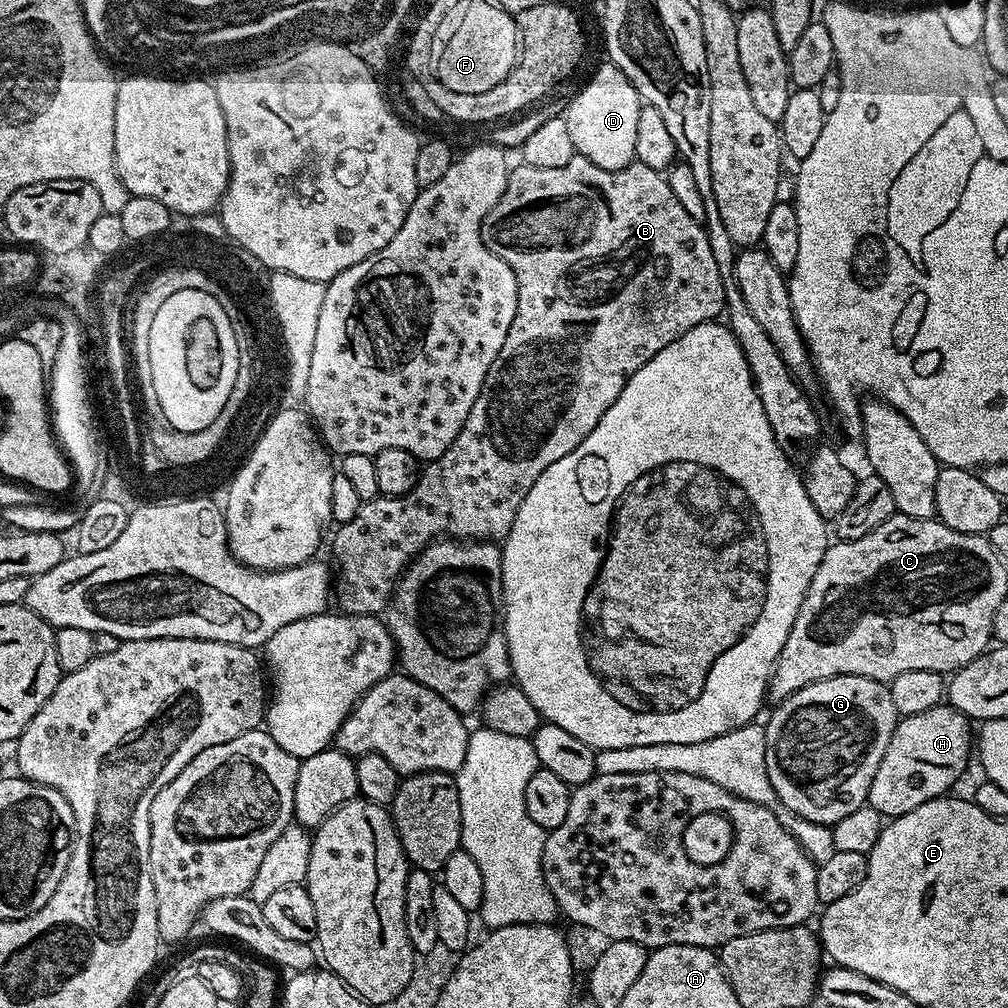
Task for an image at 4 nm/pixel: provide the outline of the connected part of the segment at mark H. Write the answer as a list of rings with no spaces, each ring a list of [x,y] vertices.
[[[941,702],[922,714],[903,717],[890,738],[890,746],[886,746],[886,754],[882,754],[874,782],[870,782],[867,807],[878,810],[885,818],[895,818],[908,815],[910,810],[925,807],[931,800],[941,799],[945,794],[951,793],[948,791],[959,782],[960,775],[968,768],[968,755],[973,755],[973,752],[973,725],[957,708]]]

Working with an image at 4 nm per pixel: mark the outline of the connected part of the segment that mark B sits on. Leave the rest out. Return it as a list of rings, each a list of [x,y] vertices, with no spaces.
[[[577,154],[574,158],[570,158],[570,162],[566,162],[566,166],[557,166],[554,170],[542,170],[542,166],[530,166],[523,162],[517,163],[508,173],[508,181],[506,182],[506,190],[502,194],[502,198],[494,210],[490,210],[490,214],[486,214],[486,218],[480,227],[482,234],[482,242],[494,254],[498,254],[498,258],[502,258],[502,262],[506,262],[506,266],[510,266],[510,270],[514,270],[514,278],[518,282],[518,310],[514,314],[514,322],[510,322],[510,331],[506,333],[506,342],[502,342],[502,350],[498,350],[498,358],[494,358],[494,363],[490,365],[490,374],[486,374],[486,382],[482,382],[482,390],[478,394],[478,398],[474,401],[474,407],[471,408],[470,414],[466,418],[466,422],[462,426],[462,430],[458,434],[458,438],[454,438],[454,442],[450,442],[450,450],[446,450],[446,454],[442,454],[437,460],[427,461],[420,469],[420,476],[416,480],[413,488],[405,494],[405,496],[382,496],[378,495],[372,500],[365,500],[358,506],[358,514],[354,514],[354,518],[350,518],[350,522],[339,525],[332,536],[332,556],[336,559],[336,568],[334,564],[334,604],[337,604],[341,613],[350,616],[380,616],[387,609],[388,601],[391,600],[393,592],[396,590],[396,581],[400,575],[408,569],[409,564],[415,560],[418,553],[423,550],[427,544],[433,540],[441,539],[445,536],[448,538],[459,538],[465,542],[500,542],[507,536],[510,526],[514,526],[517,519],[518,508],[522,507],[527,501],[530,490],[536,487],[536,484],[542,479],[545,472],[551,470],[553,466],[560,463],[562,458],[566,458],[566,454],[573,452],[575,448],[581,447],[586,438],[586,434],[590,434],[590,430],[594,430],[602,422],[602,416],[611,408],[615,408],[616,401],[623,397],[626,386],[632,383],[635,376],[639,376],[642,369],[647,368],[651,360],[656,359],[659,352],[664,352],[666,346],[670,346],[670,342],[681,340],[683,336],[687,336],[690,330],[705,327],[716,315],[720,316],[725,311],[724,294],[721,275],[718,274],[718,265],[714,262],[713,251],[710,250],[710,242],[707,241],[705,225],[701,221],[696,220],[690,214],[690,210],[684,209],[682,202],[678,202],[678,198],[674,198],[674,190],[670,190],[668,178],[664,172],[656,172],[650,166],[639,162],[627,164],[622,170],[602,170],[602,166],[594,166],[594,162],[590,162],[585,156]]]

